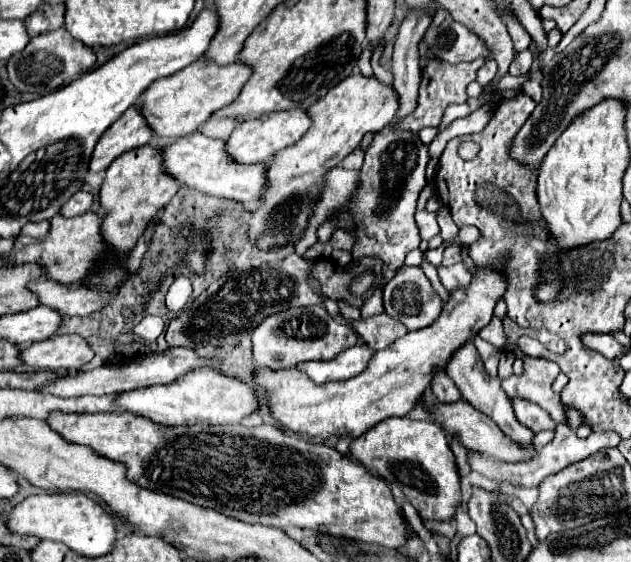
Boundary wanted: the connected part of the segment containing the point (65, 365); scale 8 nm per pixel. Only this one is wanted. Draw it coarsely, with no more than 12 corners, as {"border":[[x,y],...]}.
{"border":[[75,334],[23,346],[35,370],[79,370],[93,358]]}

